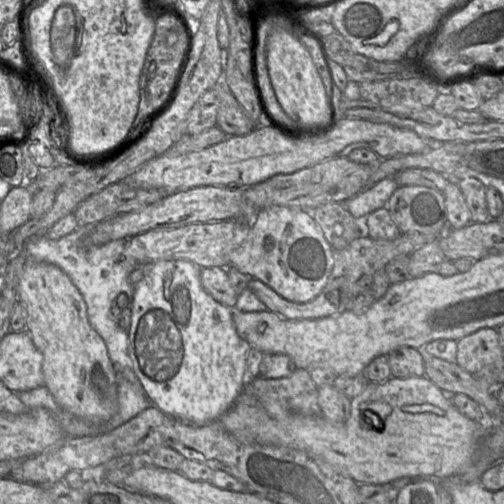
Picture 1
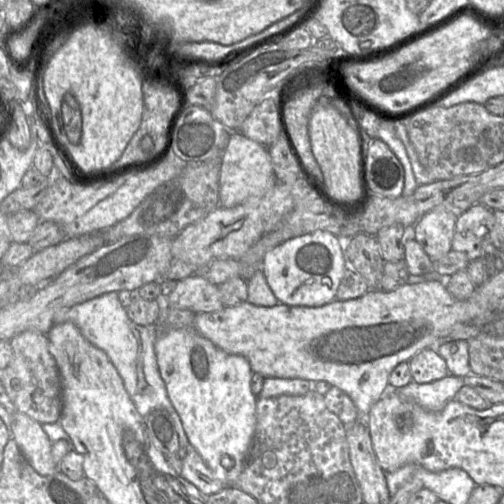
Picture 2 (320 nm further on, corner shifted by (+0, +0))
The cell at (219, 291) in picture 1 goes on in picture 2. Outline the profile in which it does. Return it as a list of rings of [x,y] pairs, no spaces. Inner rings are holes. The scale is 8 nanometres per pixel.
[[[197,275],[179,280],[168,295],[168,303],[173,308],[194,313],[216,312],[225,307],[218,286]]]

